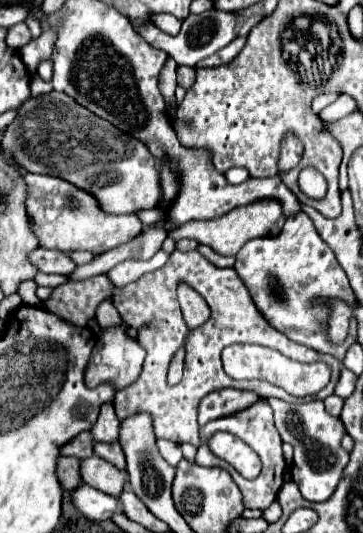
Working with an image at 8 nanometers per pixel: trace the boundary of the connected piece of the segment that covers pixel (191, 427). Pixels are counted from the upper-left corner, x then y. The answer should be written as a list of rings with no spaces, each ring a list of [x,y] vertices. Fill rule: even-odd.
[[[175,251],[169,257],[169,261],[165,263],[165,267],[153,271],[153,277],[141,277],[141,279],[133,281],[131,285],[125,285],[123,289],[113,287],[107,277],[89,277],[83,281],[67,281],[65,285],[55,287],[51,299],[45,301],[45,307],[51,313],[71,321],[73,325],[85,327],[87,321],[95,315],[97,305],[109,297],[113,299],[117,311],[121,313],[123,323],[139,329],[139,343],[147,351],[139,381],[135,381],[135,385],[129,385],[127,389],[121,389],[115,395],[113,405],[115,405],[117,417],[119,417],[119,421],[123,421],[125,417],[129,417],[133,413],[149,411],[153,415],[155,435],[159,439],[171,439],[175,443],[191,443],[191,445],[199,447],[201,437],[199,437],[199,423],[197,423],[197,407],[199,407],[199,401],[207,393],[217,391],[217,389],[225,389],[225,387],[247,389],[247,391],[259,393],[259,397],[265,397],[265,399],[279,397],[283,401],[297,403],[297,401],[312,399],[325,400],[325,397],[329,397],[333,393],[335,383],[339,381],[339,373],[341,373],[339,359],[325,355],[325,353],[315,353],[313,349],[307,349],[305,345],[287,341],[287,337],[283,337],[283,333],[279,333],[277,329],[271,329],[271,325],[267,325],[267,321],[261,317],[259,309],[255,307],[247,287],[243,285],[243,281],[235,273],[235,269],[219,269],[213,263],[209,263],[199,251],[185,251],[185,253]],[[181,281],[189,283],[195,291],[199,291],[199,295],[207,301],[207,305],[211,309],[211,317],[197,329],[189,329],[187,323],[183,321],[179,301],[175,297],[175,289]],[[231,343],[257,343],[263,347],[277,349],[285,357],[289,357],[293,361],[301,361],[301,363],[325,361],[333,371],[331,381],[316,395],[302,399],[297,399],[297,397],[289,395],[285,389],[273,387],[265,381],[235,381],[235,379],[227,377],[221,367],[221,349]],[[181,347],[185,347],[183,379],[179,381],[179,385],[169,387],[167,369],[169,369],[173,355]]]

